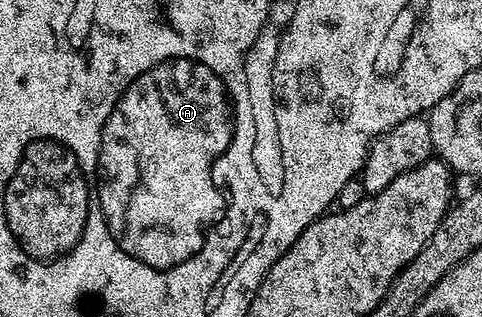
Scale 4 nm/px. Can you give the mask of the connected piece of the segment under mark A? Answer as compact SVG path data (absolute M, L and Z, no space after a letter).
M176 61L176 65L164 65L164 69L156 69L156 73L140 77L140 81L128 89L128 97L120 101L116 117L108 121L104 157L100 157L100 161L104 161L100 197L104 197L104 213L108 213L106 227L126 255L146 263L146 267L172 269L203 247L204 225L208 225L208 221L216 217L216 209L220 209L220 197L216 197L212 181L208 181L208 161L224 149L224 141L228 141L228 105L224 105L220 81L216 81L208 69L196 69L196 65Z

